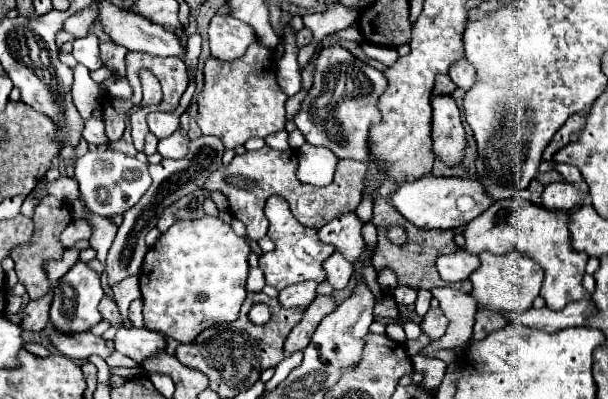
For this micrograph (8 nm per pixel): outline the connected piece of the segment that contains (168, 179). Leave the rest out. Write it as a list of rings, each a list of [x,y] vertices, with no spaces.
[[[201,135],[189,143],[189,153],[183,159],[163,159],[159,165],[149,165],[153,183],[147,189],[147,193],[143,195],[143,199],[139,199],[139,203],[135,207],[131,207],[129,211],[123,213],[123,223],[121,223],[119,233],[107,253],[105,275],[107,275],[109,287],[121,283],[123,279],[127,279],[131,275],[139,275],[143,257],[147,253],[147,245],[145,245],[147,231],[155,227],[155,223],[165,207],[169,207],[171,203],[175,203],[177,199],[189,195],[189,193],[193,193],[195,189],[201,189],[205,179],[221,165],[223,151],[225,151],[225,147],[219,139]]]

